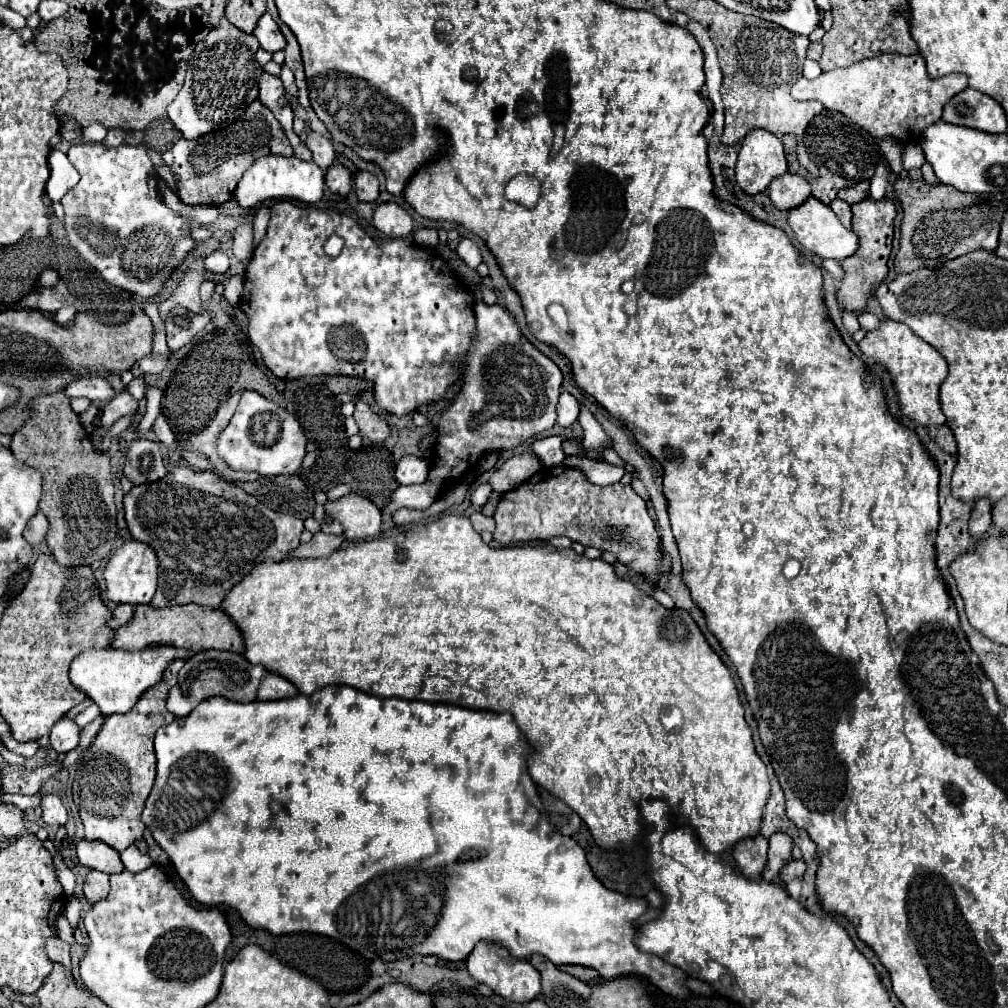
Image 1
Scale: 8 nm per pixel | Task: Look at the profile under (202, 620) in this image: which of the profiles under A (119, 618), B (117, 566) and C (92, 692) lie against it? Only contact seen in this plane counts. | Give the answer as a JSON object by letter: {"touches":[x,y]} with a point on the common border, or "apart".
{"A":{"touches":[130,621]},"B":{"touches":[142,604]},"C":{"touches":[151,646]}}

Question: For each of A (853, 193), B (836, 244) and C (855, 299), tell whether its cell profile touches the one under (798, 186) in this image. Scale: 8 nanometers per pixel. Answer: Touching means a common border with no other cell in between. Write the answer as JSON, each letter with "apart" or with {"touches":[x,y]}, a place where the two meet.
{"A":"apart","B":{"touches":[799,204]},"C":"apart"}

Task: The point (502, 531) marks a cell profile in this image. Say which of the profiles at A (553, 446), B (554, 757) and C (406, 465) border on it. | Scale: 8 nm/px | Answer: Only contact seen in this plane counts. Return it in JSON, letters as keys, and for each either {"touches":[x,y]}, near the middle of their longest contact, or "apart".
{"A":{"touches":[553,466]},"B":{"touches":[501,545]},"C":"apart"}

